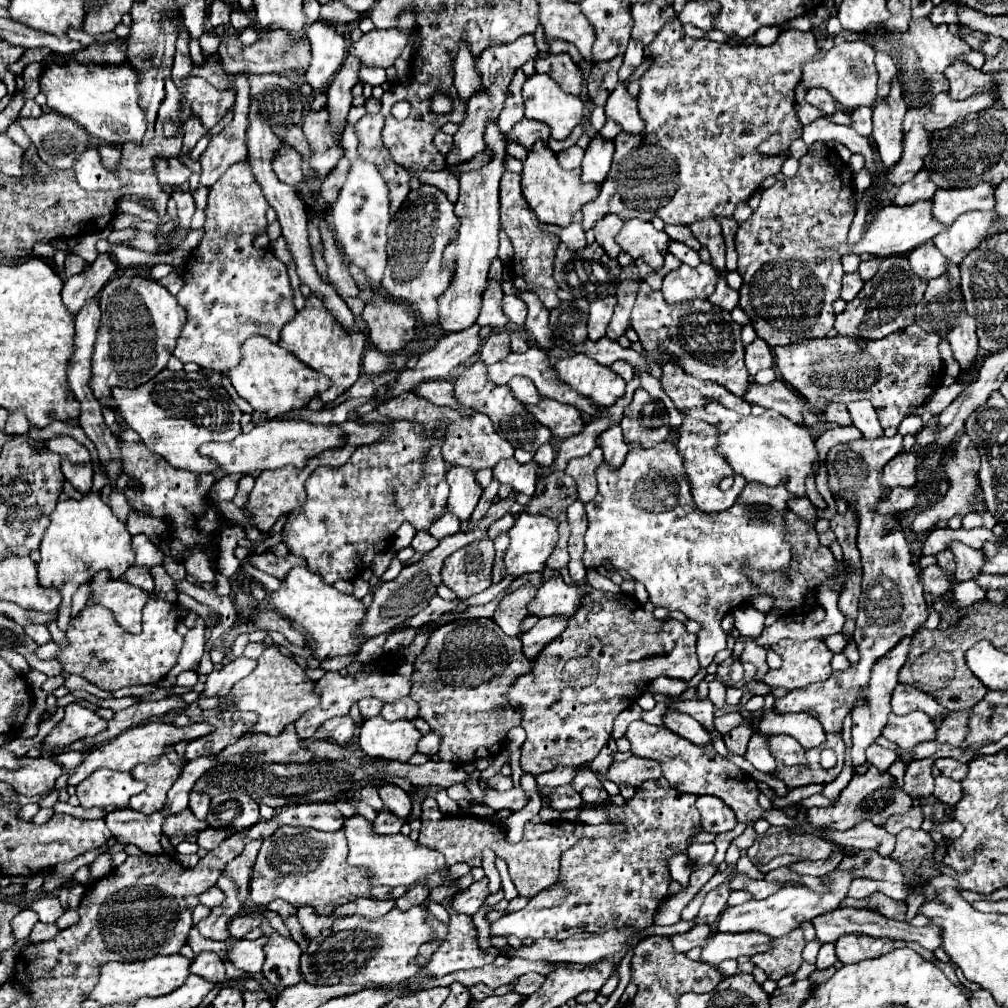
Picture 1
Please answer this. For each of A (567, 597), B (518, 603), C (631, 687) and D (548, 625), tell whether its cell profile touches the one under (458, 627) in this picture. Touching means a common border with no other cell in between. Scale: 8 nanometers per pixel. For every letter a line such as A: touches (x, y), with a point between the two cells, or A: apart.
A: apart
B: touches (502, 630)
C: touches (509, 690)
D: touches (523, 650)

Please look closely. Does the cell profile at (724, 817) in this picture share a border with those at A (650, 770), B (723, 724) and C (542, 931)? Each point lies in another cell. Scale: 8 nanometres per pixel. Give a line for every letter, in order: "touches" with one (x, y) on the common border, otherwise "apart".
A: apart
B: apart
C: touches (698, 811)

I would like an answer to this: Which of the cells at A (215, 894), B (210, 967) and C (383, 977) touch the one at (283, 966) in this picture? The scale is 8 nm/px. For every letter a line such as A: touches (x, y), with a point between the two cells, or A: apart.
A: apart
B: apart
C: touches (300, 968)

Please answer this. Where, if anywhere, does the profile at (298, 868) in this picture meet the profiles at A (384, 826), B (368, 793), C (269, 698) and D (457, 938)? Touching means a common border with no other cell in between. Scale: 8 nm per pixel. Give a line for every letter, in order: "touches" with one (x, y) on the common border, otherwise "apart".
A: apart
B: apart
C: apart
D: apart

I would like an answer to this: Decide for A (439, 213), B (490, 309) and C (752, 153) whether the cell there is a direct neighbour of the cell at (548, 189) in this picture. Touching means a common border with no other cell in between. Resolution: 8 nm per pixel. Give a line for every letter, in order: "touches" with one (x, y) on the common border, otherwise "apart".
A: apart
B: apart
C: touches (592, 199)

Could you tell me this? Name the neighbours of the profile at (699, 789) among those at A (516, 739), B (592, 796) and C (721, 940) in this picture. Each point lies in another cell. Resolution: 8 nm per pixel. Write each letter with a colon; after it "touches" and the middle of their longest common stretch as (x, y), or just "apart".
A: apart
B: apart
C: apart

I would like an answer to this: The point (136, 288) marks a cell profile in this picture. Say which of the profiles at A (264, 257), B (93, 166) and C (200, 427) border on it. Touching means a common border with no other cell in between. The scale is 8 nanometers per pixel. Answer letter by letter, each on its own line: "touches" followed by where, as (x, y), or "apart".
A: touches (183, 326)
B: apart
C: touches (136, 387)

